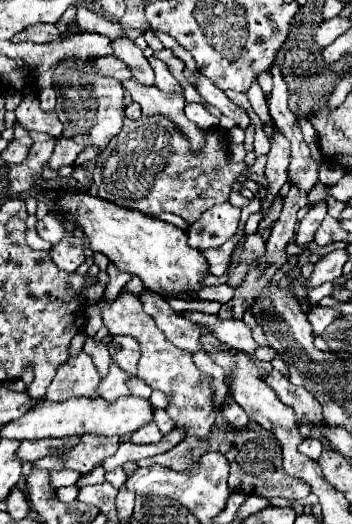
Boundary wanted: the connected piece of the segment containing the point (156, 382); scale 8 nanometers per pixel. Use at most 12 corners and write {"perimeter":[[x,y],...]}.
{"perimeter":[[121,290],[99,312],[113,336],[141,342],[137,376],[171,396],[165,412],[205,438],[211,378]]}

